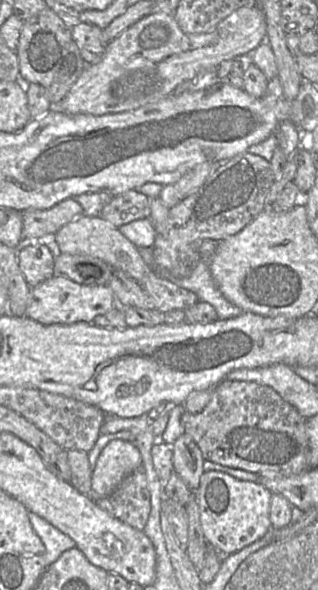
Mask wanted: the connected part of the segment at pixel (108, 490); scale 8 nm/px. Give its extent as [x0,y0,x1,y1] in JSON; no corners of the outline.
[91,439,141,498]

